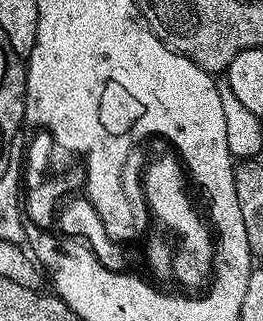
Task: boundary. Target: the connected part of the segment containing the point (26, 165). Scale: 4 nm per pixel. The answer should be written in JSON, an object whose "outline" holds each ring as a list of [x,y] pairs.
{"outline":[[[37,128],[36,134],[27,138],[27,149],[24,150],[23,172],[20,178],[21,219],[25,227],[36,229],[36,233],[44,233],[54,237],[54,205],[62,195],[82,197],[86,195],[86,203],[96,205],[96,197],[92,197],[92,161],[88,157],[86,147],[78,147],[56,137],[56,132]]]}

